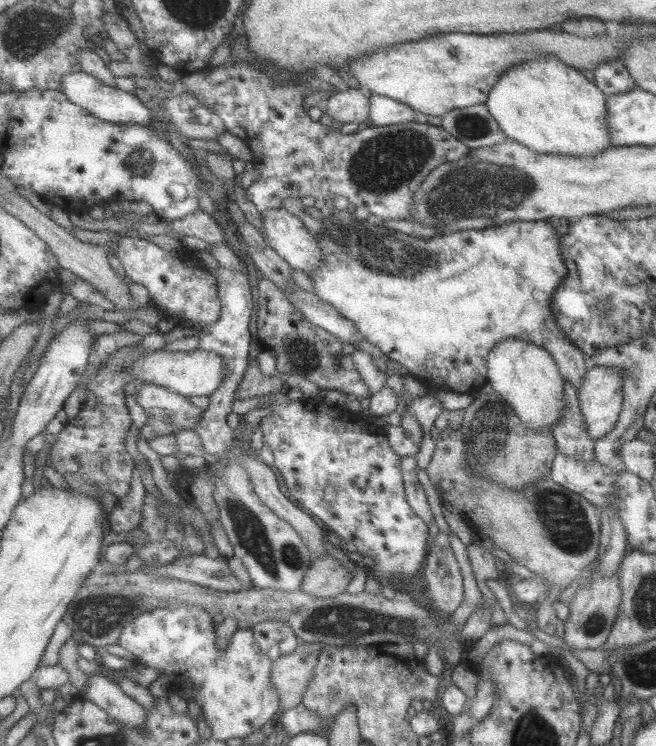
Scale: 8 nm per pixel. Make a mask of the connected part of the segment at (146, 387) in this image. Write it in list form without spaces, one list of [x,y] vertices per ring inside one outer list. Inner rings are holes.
[[[145,383],[135,398],[147,416],[179,425],[179,430],[195,428],[206,412],[192,404],[187,397],[153,383]]]

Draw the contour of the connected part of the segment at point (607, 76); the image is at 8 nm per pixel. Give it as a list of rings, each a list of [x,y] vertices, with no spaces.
[[[607,60],[597,64],[593,70],[593,83],[595,83],[606,96],[621,94],[635,88],[634,80],[629,76],[627,69],[618,60]]]

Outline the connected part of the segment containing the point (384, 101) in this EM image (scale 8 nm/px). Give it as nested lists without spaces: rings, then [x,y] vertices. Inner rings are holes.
[[[370,94],[371,126],[393,126],[421,120],[422,116],[415,108],[379,94]]]

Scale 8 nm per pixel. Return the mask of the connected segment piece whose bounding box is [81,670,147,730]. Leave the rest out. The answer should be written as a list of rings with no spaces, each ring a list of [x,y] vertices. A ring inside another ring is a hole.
[[[104,670],[97,671],[92,675],[89,674],[87,688],[81,692],[81,697],[96,702],[122,724],[133,726],[135,730],[147,728],[147,709],[139,701],[129,696],[118,683],[118,680]]]

